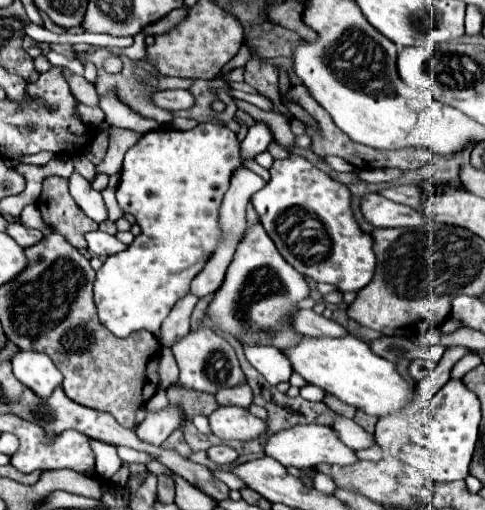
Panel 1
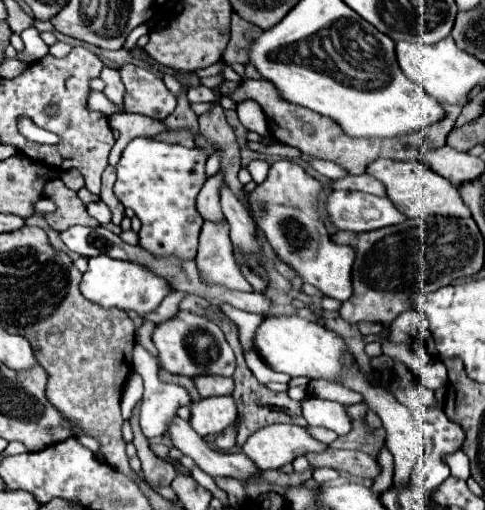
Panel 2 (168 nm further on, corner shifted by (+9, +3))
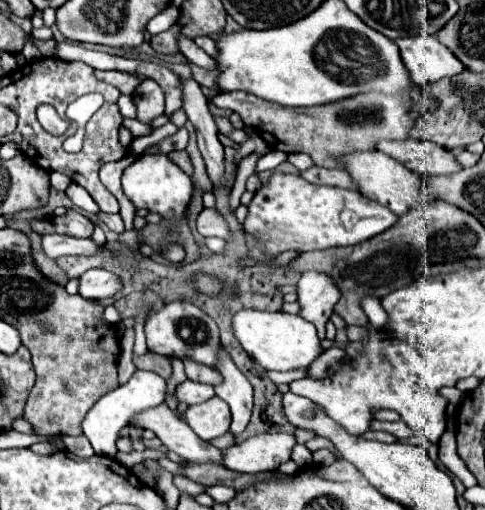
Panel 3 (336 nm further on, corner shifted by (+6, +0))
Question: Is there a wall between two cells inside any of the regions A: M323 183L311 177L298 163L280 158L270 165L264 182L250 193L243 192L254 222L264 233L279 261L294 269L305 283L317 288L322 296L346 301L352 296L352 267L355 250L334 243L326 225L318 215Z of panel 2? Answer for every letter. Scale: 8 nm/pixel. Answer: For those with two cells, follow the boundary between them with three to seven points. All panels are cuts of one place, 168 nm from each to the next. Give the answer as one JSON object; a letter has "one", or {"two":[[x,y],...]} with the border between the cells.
{"A":"one"}

